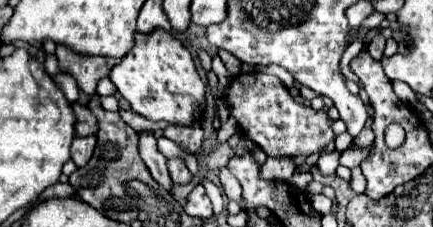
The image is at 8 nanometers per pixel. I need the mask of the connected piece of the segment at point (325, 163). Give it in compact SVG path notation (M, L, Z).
M334 149L334 151L330 151L330 153L326 153L326 155L322 155L320 159L318 159L318 169L320 169L320 173L322 175L334 175L334 171L336 171L336 167L338 167L338 159L340 159L340 153Z

